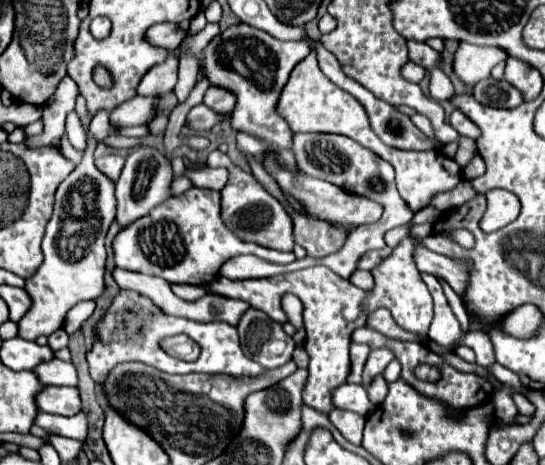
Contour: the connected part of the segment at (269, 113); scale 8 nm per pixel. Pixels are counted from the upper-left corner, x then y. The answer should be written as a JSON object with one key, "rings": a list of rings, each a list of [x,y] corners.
{"rings":[[[234,24],[220,32],[210,44],[204,48],[204,58],[200,60],[202,76],[212,84],[224,90],[232,90],[236,96],[236,106],[232,112],[232,128],[238,132],[246,132],[268,148],[256,156],[262,164],[264,158],[276,158],[280,166],[288,166],[288,170],[300,170],[296,166],[296,156],[292,154],[292,130],[284,118],[278,114],[278,98],[288,82],[292,68],[310,54],[306,42],[282,42],[272,38],[264,30],[256,30],[248,24]]]}

